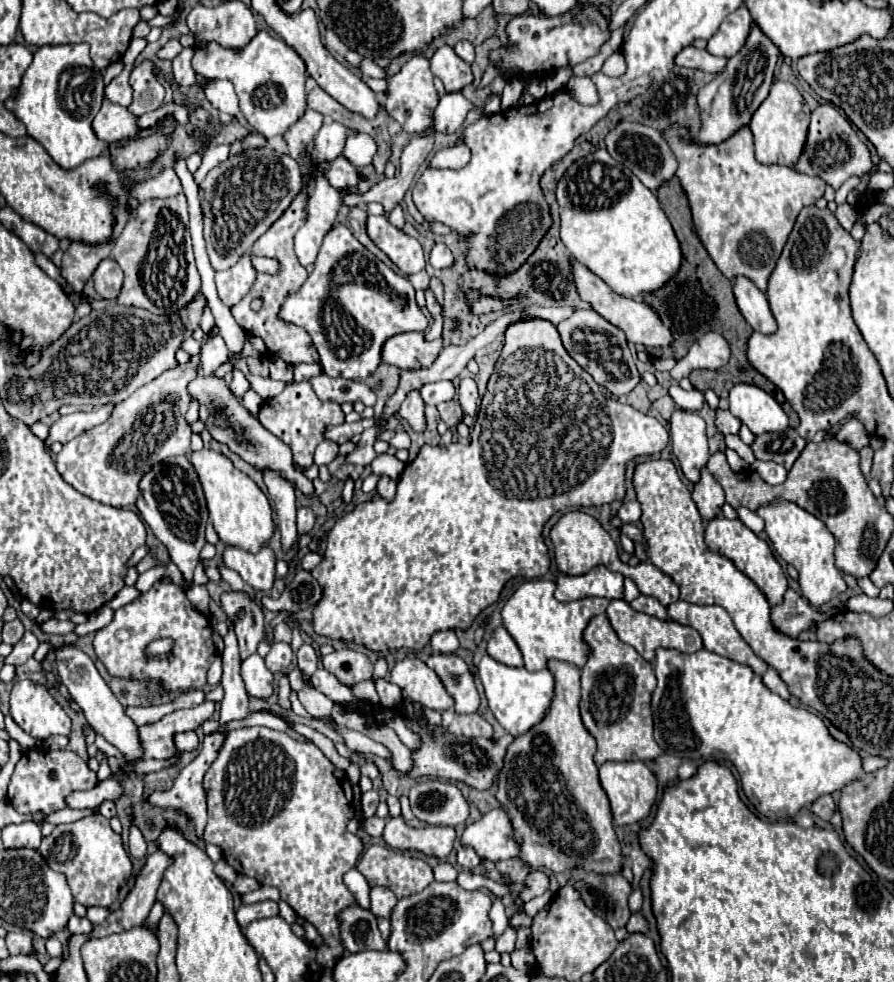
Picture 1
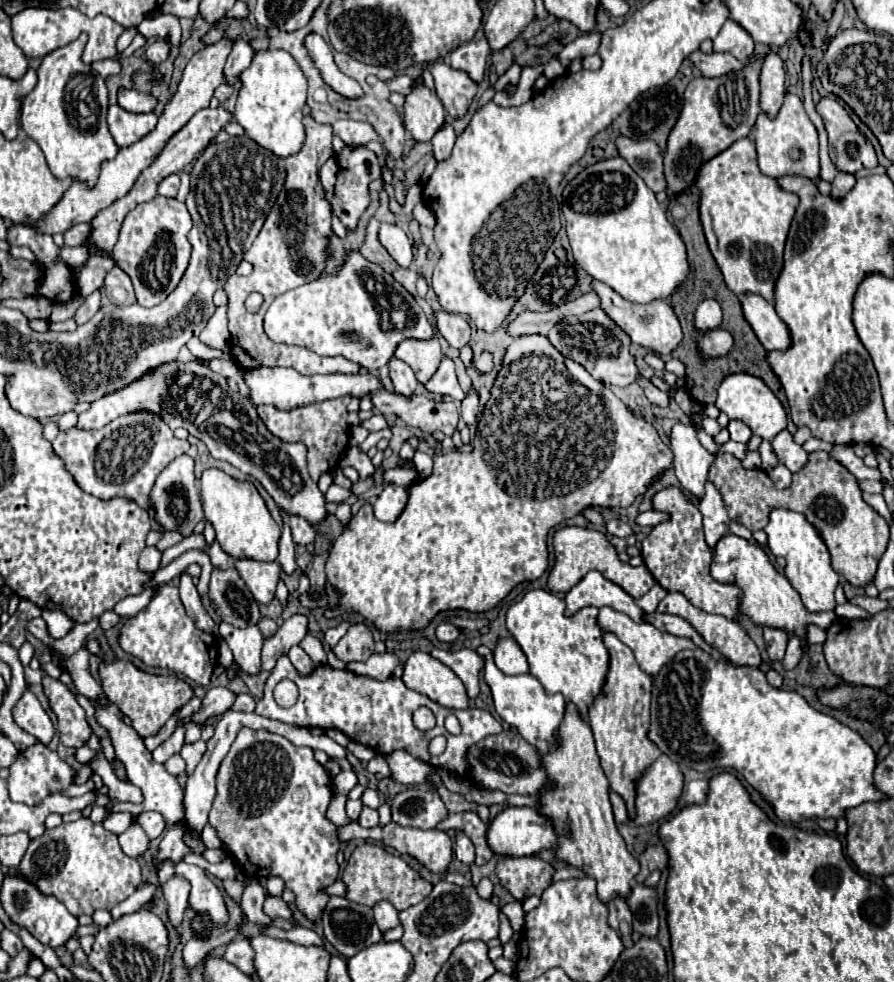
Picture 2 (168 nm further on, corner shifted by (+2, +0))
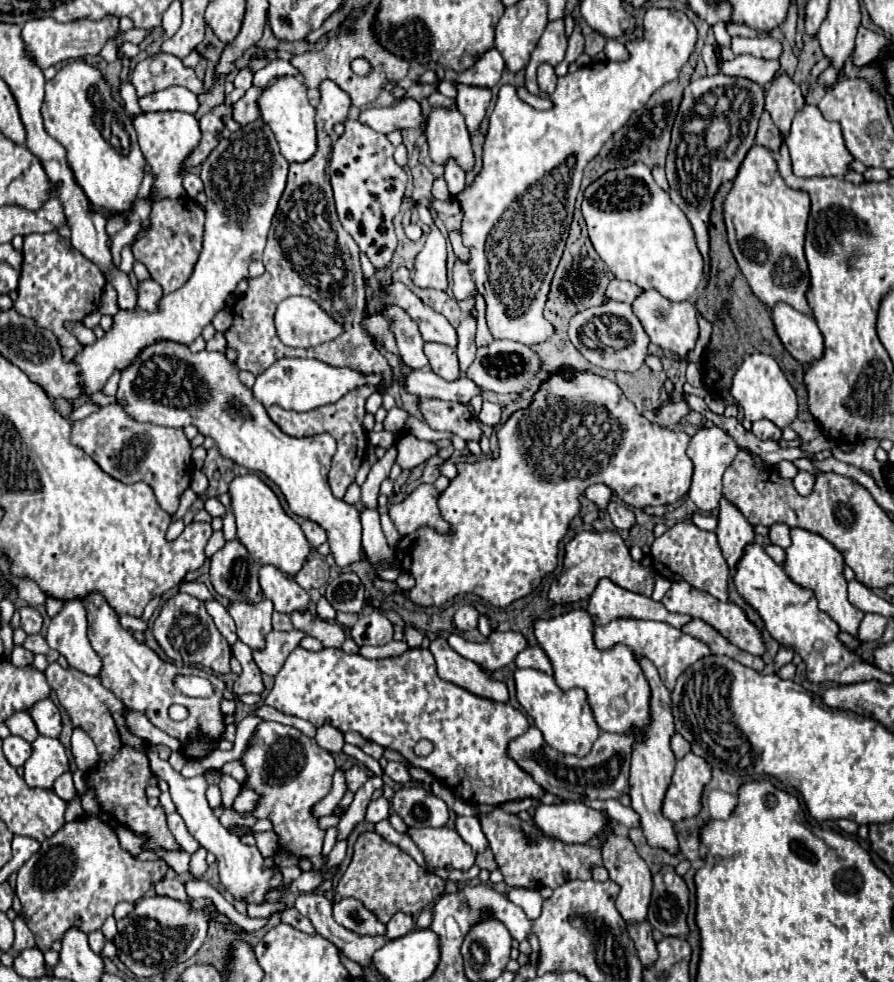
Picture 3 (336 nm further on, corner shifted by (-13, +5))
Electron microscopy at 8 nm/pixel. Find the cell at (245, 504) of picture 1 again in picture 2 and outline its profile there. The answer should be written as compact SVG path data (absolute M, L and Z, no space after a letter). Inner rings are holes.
M206 469L200 477L200 491L206 519L216 529L216 541L230 557L276 561L280 527L272 519L264 499L250 481L236 481L220 469Z

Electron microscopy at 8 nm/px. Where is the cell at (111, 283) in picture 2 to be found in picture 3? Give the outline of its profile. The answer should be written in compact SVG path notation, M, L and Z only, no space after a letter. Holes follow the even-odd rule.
M155 280L139 282L139 308L145 312L155 312L157 302L163 298L163 288Z

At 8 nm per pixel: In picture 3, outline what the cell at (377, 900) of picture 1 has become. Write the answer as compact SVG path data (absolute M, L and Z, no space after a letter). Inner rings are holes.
M397 912L389 924L387 924L387 932L385 932L385 938L387 940L393 940L393 938L399 938L399 936L405 936L413 930L413 918L409 914L403 914L403 912Z

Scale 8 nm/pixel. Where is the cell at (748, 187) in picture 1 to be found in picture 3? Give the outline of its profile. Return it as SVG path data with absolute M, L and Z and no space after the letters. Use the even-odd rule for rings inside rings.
M753 146L739 168L731 192L725 198L725 226L729 234L729 246L743 276L747 278L753 294L769 310L777 302L785 302L791 308L813 316L807 304L811 276L803 254L807 218L807 192L789 188L777 172L773 154L763 146Z

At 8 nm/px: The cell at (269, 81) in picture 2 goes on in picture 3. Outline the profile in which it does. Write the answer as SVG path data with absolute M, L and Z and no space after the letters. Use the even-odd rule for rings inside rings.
M285 76L265 88L265 92L259 98L259 110L261 118L271 126L277 142L281 156L287 162L307 162L315 150L317 150L317 140L315 140L315 108L307 100L307 88L303 82L297 78Z

